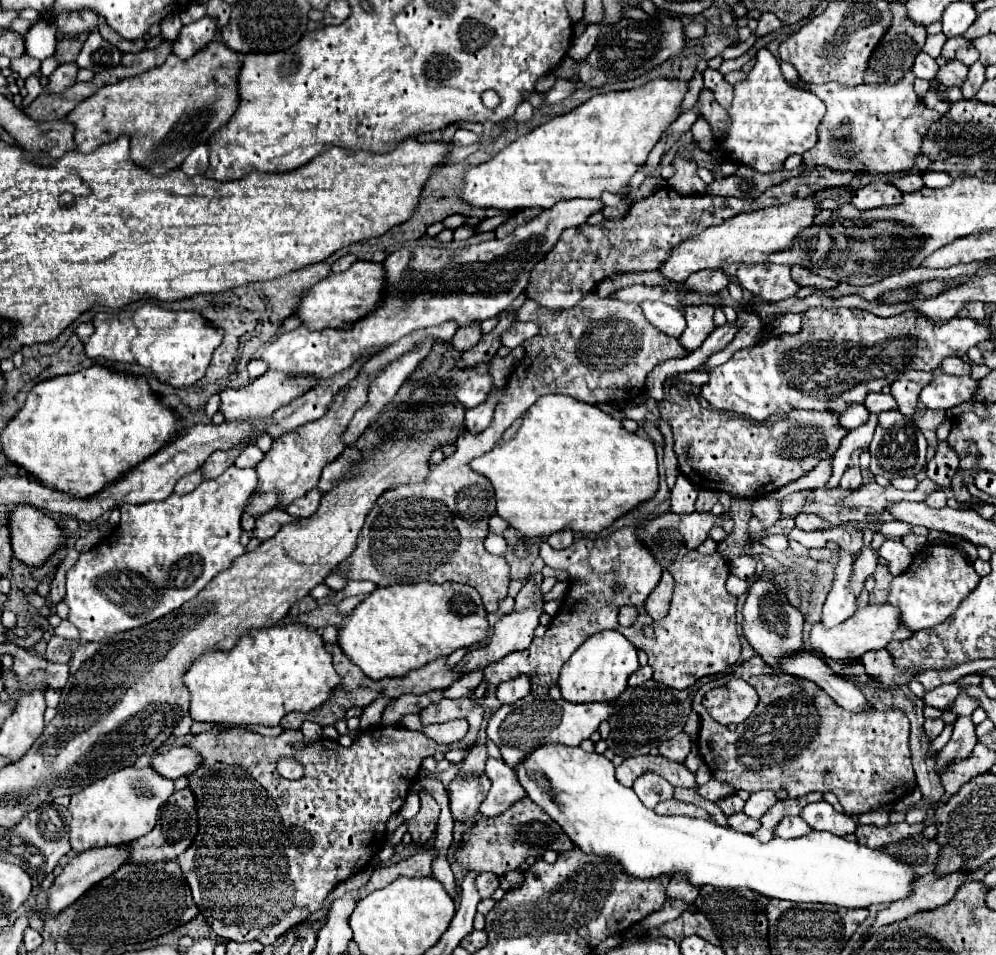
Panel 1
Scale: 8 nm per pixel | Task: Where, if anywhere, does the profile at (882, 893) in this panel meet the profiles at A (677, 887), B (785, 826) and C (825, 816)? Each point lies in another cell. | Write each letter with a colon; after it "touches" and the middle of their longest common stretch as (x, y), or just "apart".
A: touches (685, 880)
B: touches (793, 837)
C: touches (830, 832)

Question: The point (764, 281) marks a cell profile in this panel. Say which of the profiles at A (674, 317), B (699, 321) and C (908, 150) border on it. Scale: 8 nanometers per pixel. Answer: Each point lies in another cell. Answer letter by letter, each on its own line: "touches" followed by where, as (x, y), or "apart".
A: apart
B: apart
C: apart

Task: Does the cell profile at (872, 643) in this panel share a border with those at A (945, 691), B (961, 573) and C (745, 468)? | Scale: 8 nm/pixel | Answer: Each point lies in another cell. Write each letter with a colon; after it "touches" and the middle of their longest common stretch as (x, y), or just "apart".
A: apart
B: touches (898, 618)
C: apart

